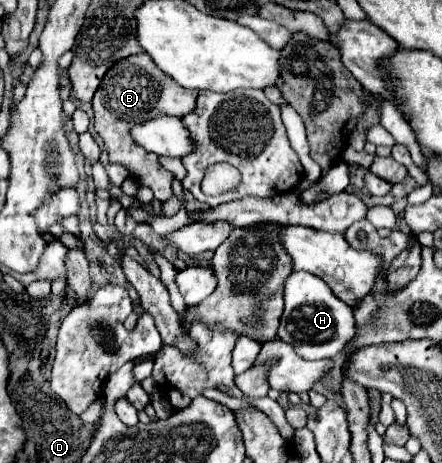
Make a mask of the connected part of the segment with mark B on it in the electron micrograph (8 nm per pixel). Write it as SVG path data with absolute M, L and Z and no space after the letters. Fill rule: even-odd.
M133 54L131 58L123 58L107 70L103 82L99 84L95 98L93 98L93 112L95 112L95 130L103 138L105 148L109 152L109 162L119 162L131 170L131 174L143 184L149 186L159 202L165 202L173 196L171 180L173 174L167 172L159 162L157 156L137 146L131 136L129 122L145 122L157 114L171 114L171 116L185 116L195 108L195 98L199 92L181 88L175 80L163 74L147 54Z

